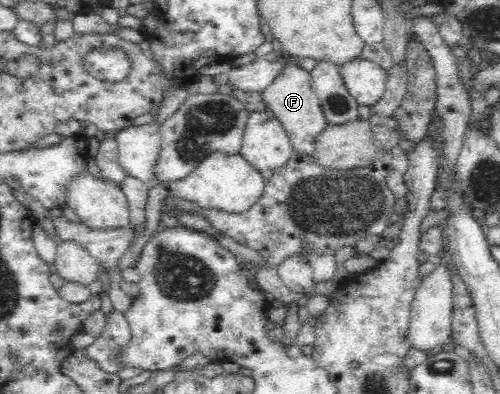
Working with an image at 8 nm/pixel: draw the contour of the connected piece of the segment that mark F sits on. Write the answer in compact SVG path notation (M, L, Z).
M281 53L278 56L278 63L282 69L274 77L274 81L260 94L274 117L282 122L293 151L311 155L314 153L316 136L326 129L327 123L322 106L320 106L320 100L312 89L310 72L302 69L300 60L293 56Z

